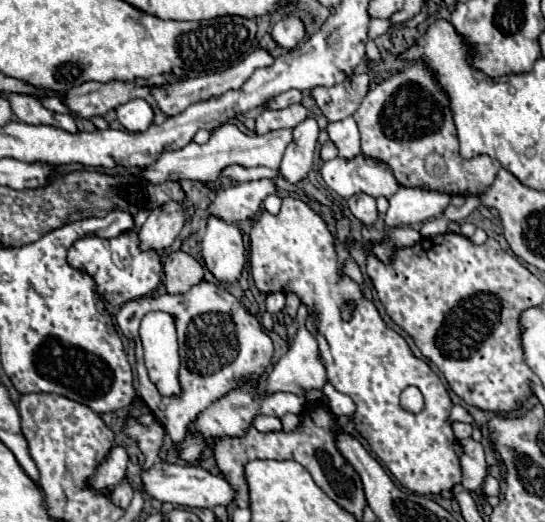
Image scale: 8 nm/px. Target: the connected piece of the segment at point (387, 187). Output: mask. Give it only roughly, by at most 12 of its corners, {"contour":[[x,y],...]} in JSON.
{"contour":[[334,158],[320,174],[344,200],[390,198],[400,188],[388,164]]}

